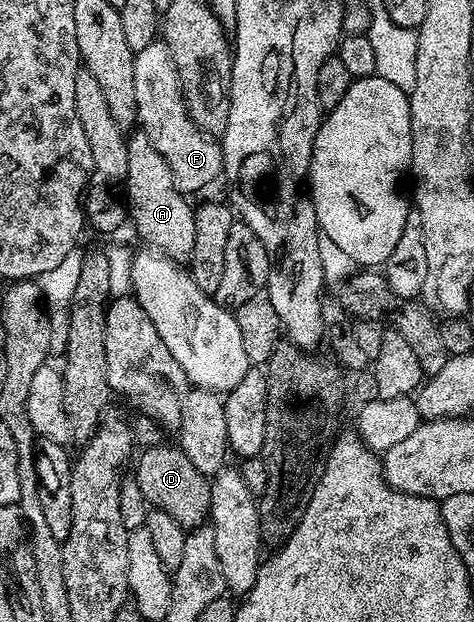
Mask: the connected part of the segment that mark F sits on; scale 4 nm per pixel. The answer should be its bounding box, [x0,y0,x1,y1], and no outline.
[133,40,223,196]

